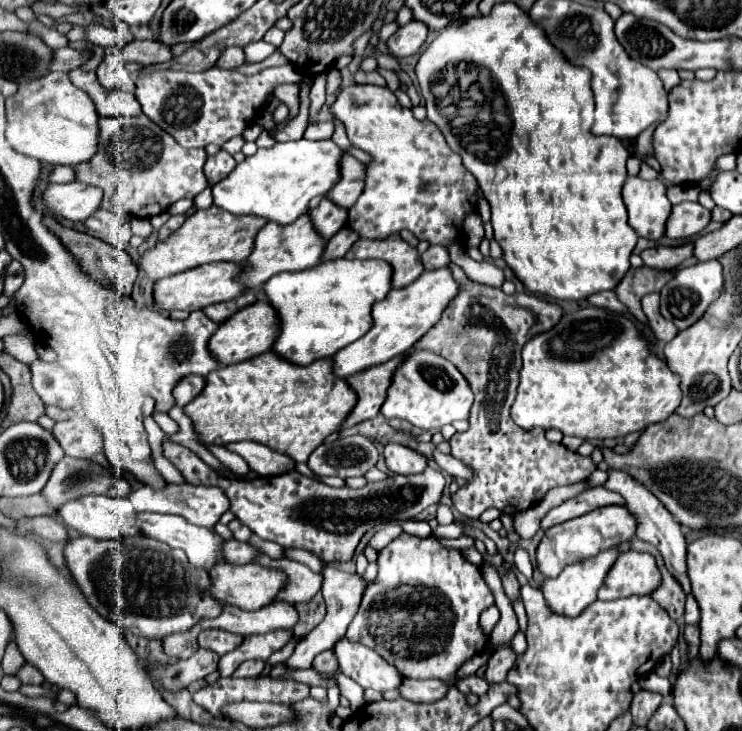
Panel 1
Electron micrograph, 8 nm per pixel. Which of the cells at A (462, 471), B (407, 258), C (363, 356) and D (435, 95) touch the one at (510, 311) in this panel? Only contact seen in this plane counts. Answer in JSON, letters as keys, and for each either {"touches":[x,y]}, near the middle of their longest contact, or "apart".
{"A":{"touches":[464,463]},"B":"apart","C":{"touches":[446,307]},"D":{"touches":[535,293]}}

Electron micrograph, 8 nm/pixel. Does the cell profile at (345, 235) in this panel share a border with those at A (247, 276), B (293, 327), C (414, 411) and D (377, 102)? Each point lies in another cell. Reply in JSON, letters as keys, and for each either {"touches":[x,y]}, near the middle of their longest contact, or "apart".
{"A":{"touches":[324,249]},"B":{"touches":[333,259]},"C":"apart","D":{"touches":[354,230]}}

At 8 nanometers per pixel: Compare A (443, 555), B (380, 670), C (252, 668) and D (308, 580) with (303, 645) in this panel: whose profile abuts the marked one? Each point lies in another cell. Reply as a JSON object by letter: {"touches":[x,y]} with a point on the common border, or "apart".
{"A":{"touches":[356,611]},"B":{"touches":[337,641]},"C":"apart","D":{"touches":[321,580]}}

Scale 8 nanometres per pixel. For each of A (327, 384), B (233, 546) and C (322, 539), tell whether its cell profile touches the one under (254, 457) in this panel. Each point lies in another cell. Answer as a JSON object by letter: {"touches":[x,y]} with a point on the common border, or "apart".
{"A":{"touches":[264,446]},"B":"apart","C":{"touches":[277,474]}}

